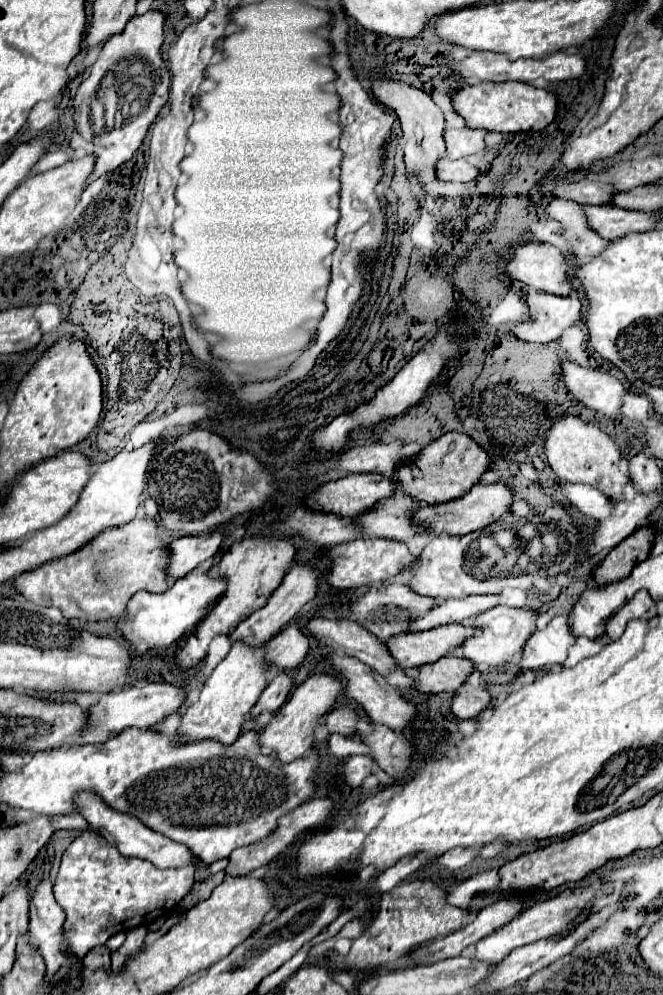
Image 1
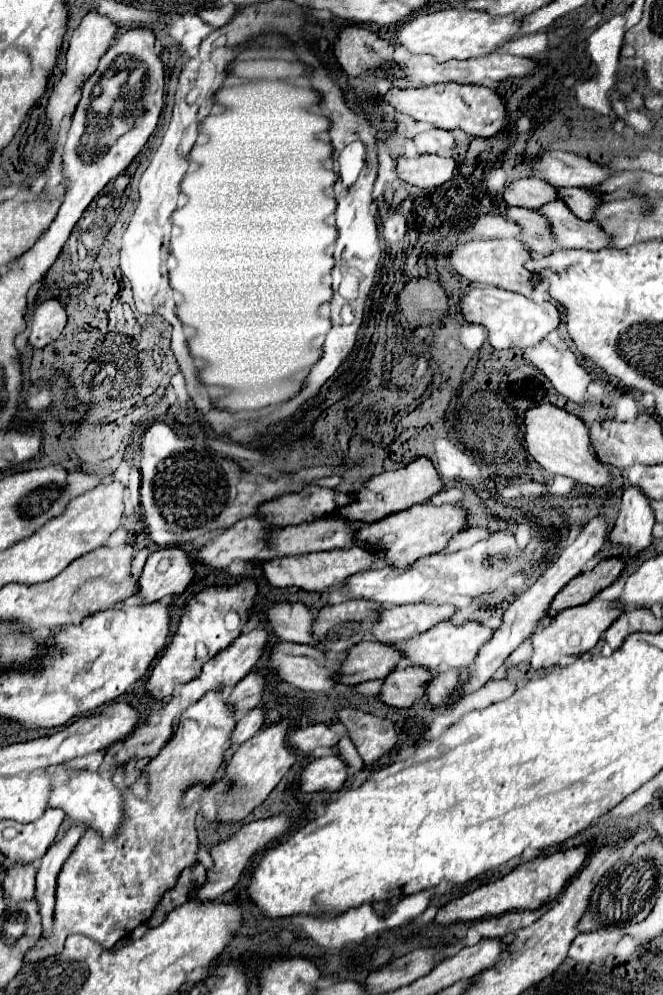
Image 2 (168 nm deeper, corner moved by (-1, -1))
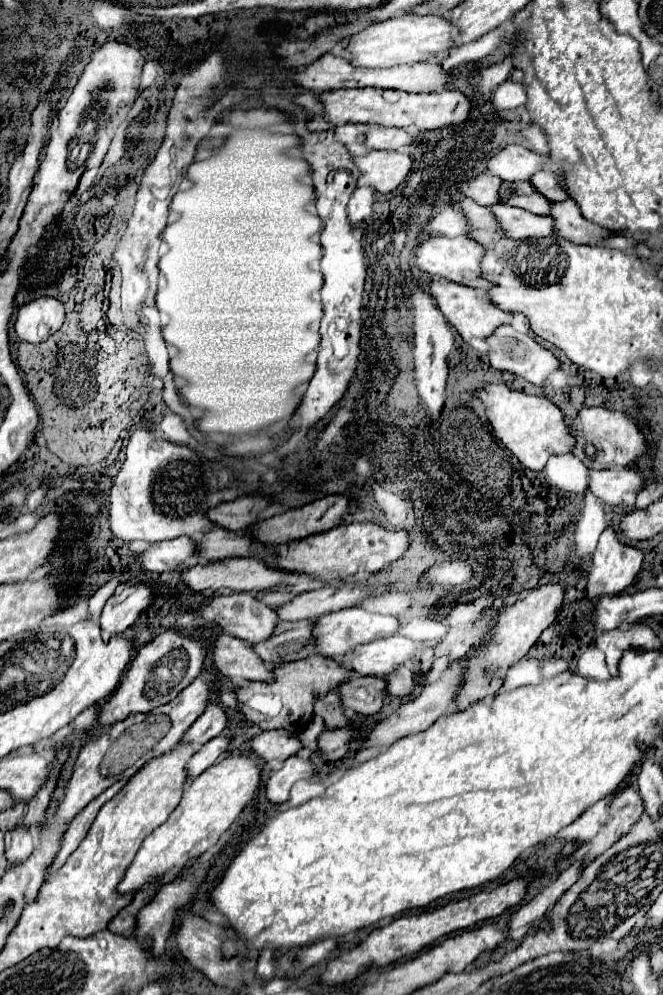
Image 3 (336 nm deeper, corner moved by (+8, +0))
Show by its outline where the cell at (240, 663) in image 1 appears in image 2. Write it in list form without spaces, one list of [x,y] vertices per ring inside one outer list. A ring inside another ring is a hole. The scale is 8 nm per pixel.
[[[212,690],[200,702],[188,706],[180,718],[180,724],[168,744],[160,750],[156,758],[150,760],[146,770],[150,772],[150,794],[146,800],[138,800],[130,790],[124,792],[124,808],[128,808],[128,824],[124,824],[124,832],[116,836],[116,840],[100,840],[96,832],[88,830],[74,846],[72,854],[64,862],[58,874],[56,886],[56,912],[54,912],[54,930],[48,940],[40,940],[36,948],[32,948],[26,956],[28,962],[42,960],[64,950],[64,940],[70,934],[84,934],[90,940],[102,944],[102,948],[112,948],[120,938],[128,936],[136,926],[146,922],[162,896],[172,890],[180,878],[180,872],[192,864],[196,864],[198,838],[196,838],[196,812],[198,806],[182,808],[182,794],[194,782],[212,782],[216,772],[224,762],[226,746],[230,746],[230,736],[236,726],[234,708],[224,700],[224,690]]]

